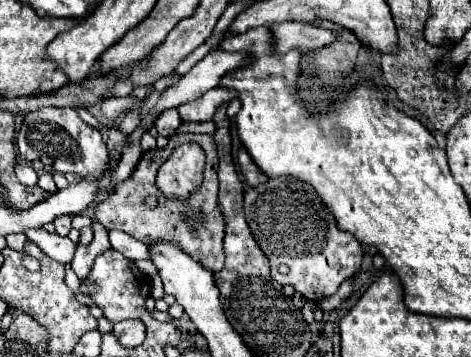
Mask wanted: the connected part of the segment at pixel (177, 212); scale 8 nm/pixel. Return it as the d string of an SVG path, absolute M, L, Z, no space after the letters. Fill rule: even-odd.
M172 134L170 142L164 150L150 150L144 152L136 170L132 176L118 184L118 188L106 196L106 200L98 202L94 206L94 216L100 224L104 224L108 230L122 230L136 240L152 246L156 242L174 242L178 248L182 248L186 254L190 254L194 260L198 260L204 268L210 272L218 272L224 266L224 250L222 250L222 240L224 240L224 216L218 208L218 178L216 178L216 142L208 134ZM184 142L196 142L204 148L206 152L206 170L204 170L204 182L198 186L196 192L192 192L186 200L170 200L166 198L158 186L156 186L156 170L160 164L164 164L170 156L170 152L184 144ZM146 194L154 194L158 198L158 206L154 210L148 210L142 200Z

